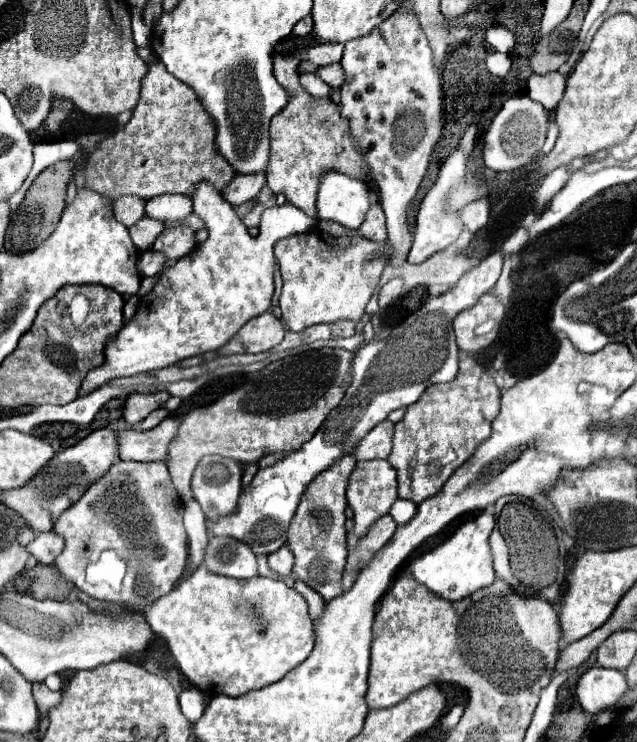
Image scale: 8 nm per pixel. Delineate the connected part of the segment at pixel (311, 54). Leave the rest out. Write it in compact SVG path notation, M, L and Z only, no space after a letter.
M320 44L320 46L312 46L312 48L308 48L306 58L310 62L314 62L316 66L336 64L342 58L342 44Z

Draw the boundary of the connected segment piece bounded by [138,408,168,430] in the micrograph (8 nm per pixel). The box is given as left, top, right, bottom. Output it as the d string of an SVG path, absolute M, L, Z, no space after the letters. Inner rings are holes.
M158 408L156 412L150 412L150 414L138 424L138 428L140 428L140 430L152 430L152 428L158 426L166 416L168 416L168 410L166 410L166 408Z

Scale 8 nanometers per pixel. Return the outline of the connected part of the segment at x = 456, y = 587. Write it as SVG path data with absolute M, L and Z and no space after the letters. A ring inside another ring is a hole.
M486 508L480 516L462 524L442 546L436 546L434 550L416 558L410 564L412 576L420 584L430 588L434 594L446 600L462 600L464 596L470 596L472 592L490 586L496 578L492 566L492 550L488 542L492 530L494 530L494 514L490 508Z

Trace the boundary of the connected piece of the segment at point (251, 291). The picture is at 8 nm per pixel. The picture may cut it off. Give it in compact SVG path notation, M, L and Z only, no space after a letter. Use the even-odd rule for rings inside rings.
M200 182L188 196L192 208L206 208L202 214L208 238L188 256L164 268L154 288L142 296L136 314L128 320L118 336L106 342L104 364L86 374L80 394L106 384L112 378L134 376L178 364L184 358L218 350L224 346L250 318L268 310L274 294L274 242L292 234L308 232L316 220L306 216L292 204L275 205L264 210L258 238L252 238L234 208L214 192L210 182Z

